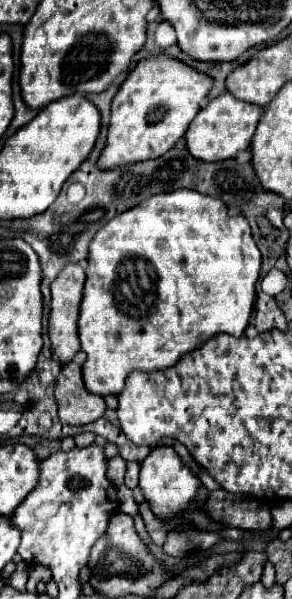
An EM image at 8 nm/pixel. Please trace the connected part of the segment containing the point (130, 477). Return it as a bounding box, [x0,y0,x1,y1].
[124,462,140,490]

